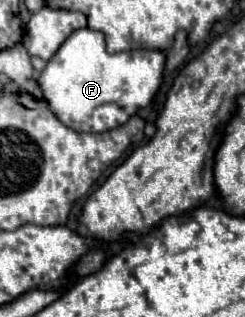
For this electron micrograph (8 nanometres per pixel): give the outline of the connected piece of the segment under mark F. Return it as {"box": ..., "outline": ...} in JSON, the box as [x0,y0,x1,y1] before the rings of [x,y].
{"box":[38,28,166,132],"outline":[[[80,28],[60,46],[54,58],[48,62],[44,72],[38,78],[38,84],[44,92],[44,100],[48,102],[50,110],[58,114],[58,120],[72,130],[78,132],[108,132],[118,128],[130,120],[140,108],[146,108],[156,92],[164,82],[164,68],[166,68],[166,54],[162,50],[134,50],[134,52],[118,52],[108,54],[102,32],[94,32],[90,28]]]}

